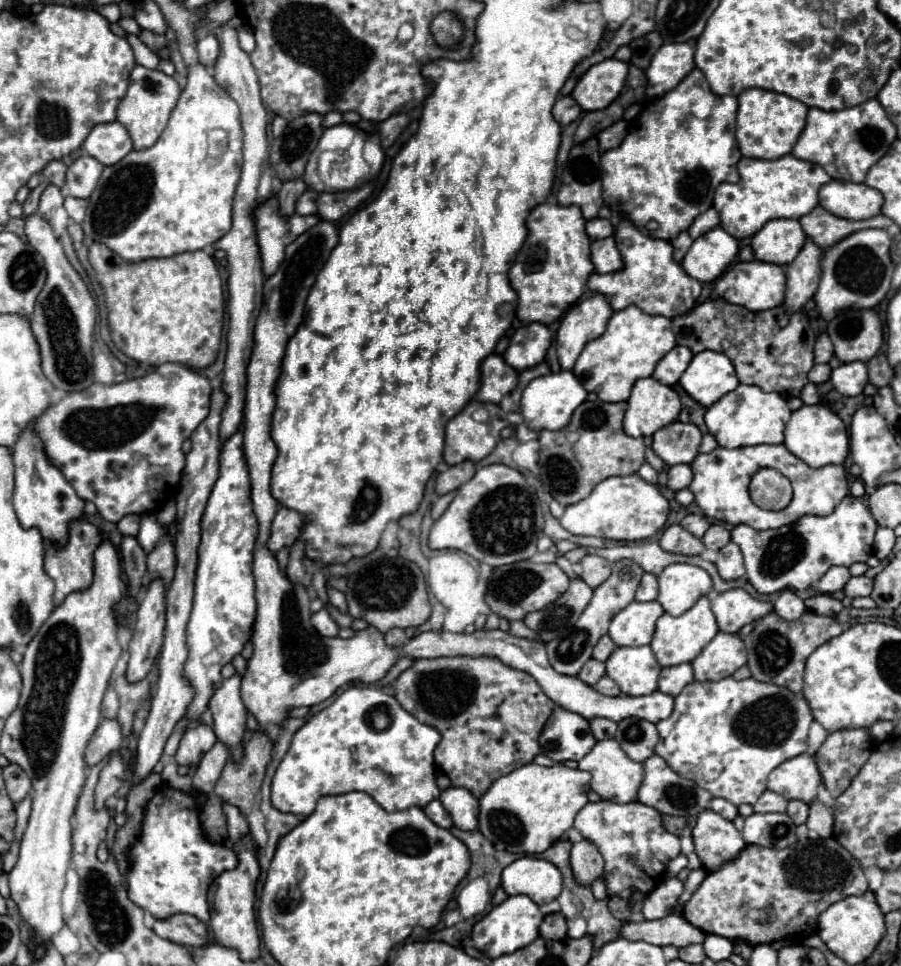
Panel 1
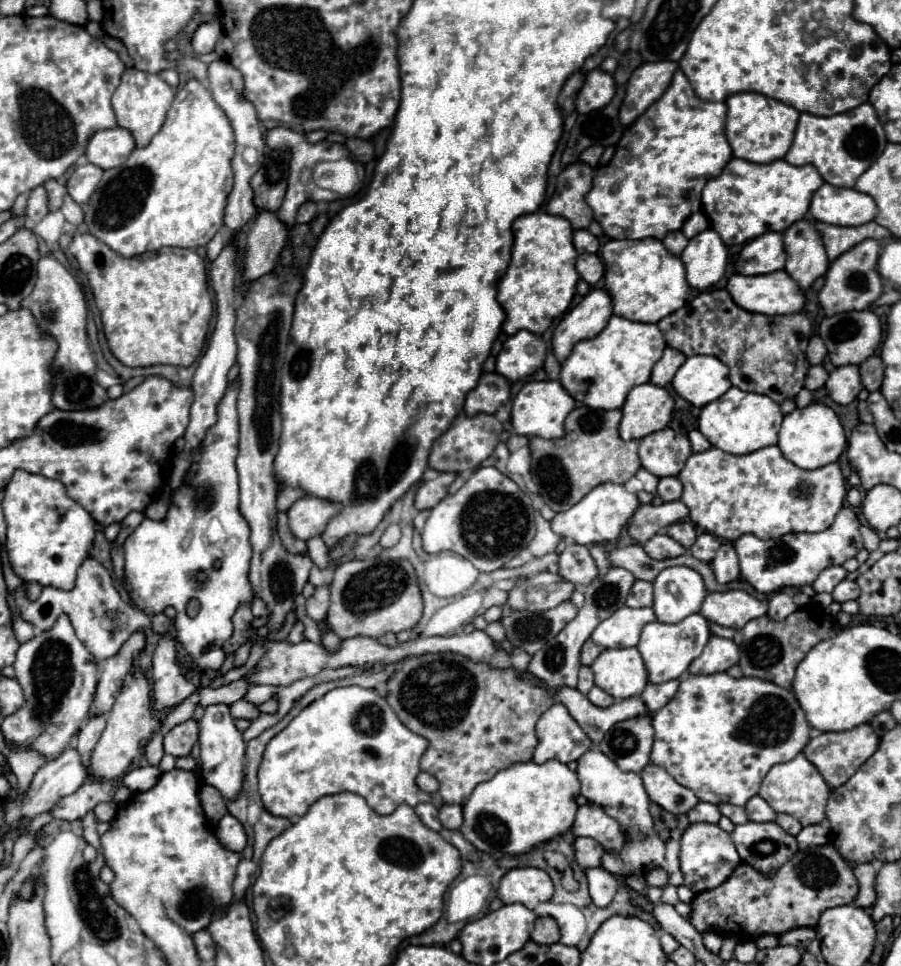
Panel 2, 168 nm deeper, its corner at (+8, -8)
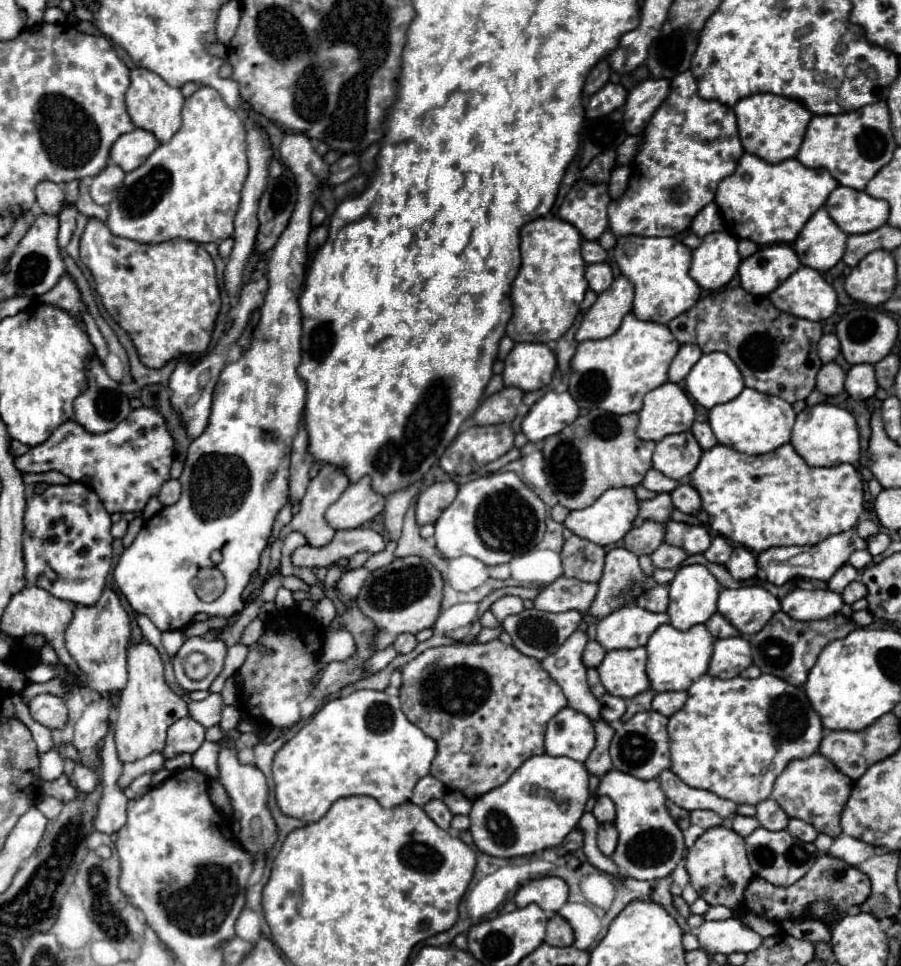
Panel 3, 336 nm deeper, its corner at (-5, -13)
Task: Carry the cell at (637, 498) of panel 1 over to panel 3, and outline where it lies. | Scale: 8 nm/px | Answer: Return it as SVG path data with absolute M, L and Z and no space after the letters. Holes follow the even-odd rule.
M609 488L601 498L597 498L589 508L573 510L565 518L565 528L569 528L575 536L595 542L599 546L613 546L633 528L633 522L639 514L639 500L633 488Z

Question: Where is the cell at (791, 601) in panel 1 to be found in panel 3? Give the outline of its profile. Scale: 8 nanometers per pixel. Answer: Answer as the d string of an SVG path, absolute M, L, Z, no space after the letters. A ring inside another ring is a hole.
M793 590L781 600L781 610L793 620L821 620L839 614L844 606L841 594L831 590Z

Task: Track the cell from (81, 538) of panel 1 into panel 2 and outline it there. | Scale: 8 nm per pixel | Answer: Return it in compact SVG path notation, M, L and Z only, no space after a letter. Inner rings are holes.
M88 557L82 563L82 567L78 569L78 579L76 579L76 585L72 591L60 591L54 587L44 587L38 601L16 603L16 607L22 615L22 619L32 623L38 631L52 629L54 621L60 615L68 615L70 623L76 631L76 637L92 653L94 663L102 663L102 661L114 657L134 631L152 625L148 615L144 615L134 605L122 601L120 593L114 589L110 573L92 557Z

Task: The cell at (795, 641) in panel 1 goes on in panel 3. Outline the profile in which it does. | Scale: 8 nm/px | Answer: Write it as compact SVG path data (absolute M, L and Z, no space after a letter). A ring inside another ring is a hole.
M777 612L755 636L751 636L751 648L753 648L753 664L761 668L763 674L773 674L793 686L801 686L807 680L809 670L817 662L821 650L839 638L845 638L855 630L855 624L851 618L845 618L843 614L829 616L825 620L809 620L809 622L797 622L791 620L787 614Z

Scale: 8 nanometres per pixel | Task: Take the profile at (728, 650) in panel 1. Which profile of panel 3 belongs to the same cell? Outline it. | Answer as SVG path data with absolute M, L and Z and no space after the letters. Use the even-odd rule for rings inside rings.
M741 636L719 638L713 646L713 658L707 674L717 678L735 678L753 664L751 644Z

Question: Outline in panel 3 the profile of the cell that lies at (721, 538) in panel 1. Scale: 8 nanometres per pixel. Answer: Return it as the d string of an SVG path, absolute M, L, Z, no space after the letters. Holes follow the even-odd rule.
M715 536L709 550L705 552L705 558L715 564L725 564L729 560L731 552L733 552L733 546L729 544L729 540L725 540L723 536Z

